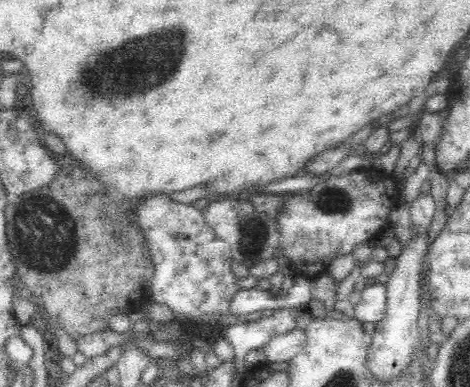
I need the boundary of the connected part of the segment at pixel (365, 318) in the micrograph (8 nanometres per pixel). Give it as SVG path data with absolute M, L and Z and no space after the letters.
M370 282L364 288L359 289L361 299L355 305L354 320L360 323L380 322L387 310L387 296L384 284Z

